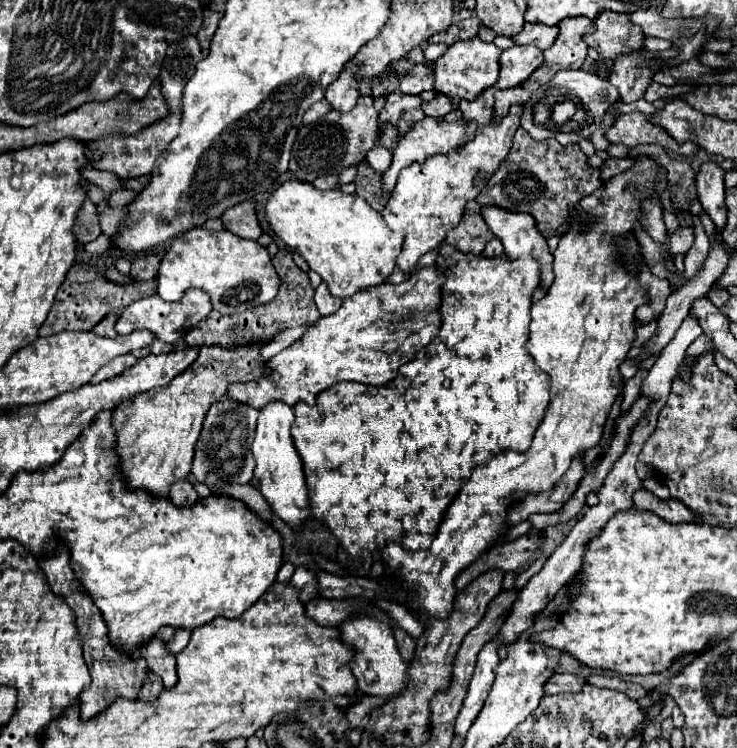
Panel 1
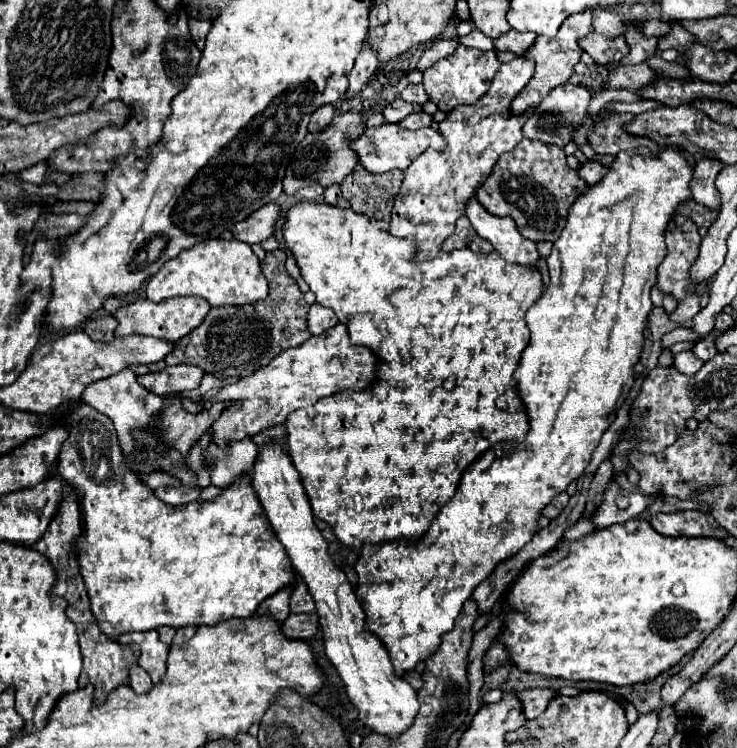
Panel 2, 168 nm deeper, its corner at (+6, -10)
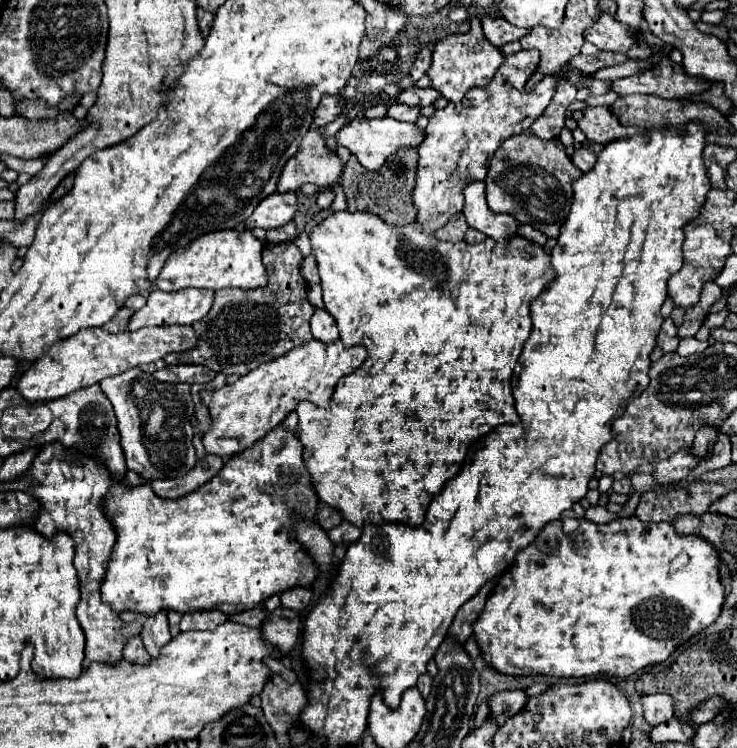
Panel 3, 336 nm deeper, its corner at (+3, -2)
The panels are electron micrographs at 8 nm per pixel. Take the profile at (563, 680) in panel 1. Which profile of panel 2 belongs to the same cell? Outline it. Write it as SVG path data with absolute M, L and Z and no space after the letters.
M534 688L534 690L524 690L524 692L518 692L518 694L516 694L516 698L518 698L520 704L522 704L522 712L524 712L526 720L538 718L538 716L546 710L548 702L550 702L554 696L556 696L556 694L554 694L552 690L548 690L548 688Z

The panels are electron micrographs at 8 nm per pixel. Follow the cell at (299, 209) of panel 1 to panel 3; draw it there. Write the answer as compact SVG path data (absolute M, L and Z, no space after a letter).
M339 210L323 216L311 228L309 240L311 240L311 254L317 260L317 268L321 276L323 302L327 312L335 318L339 326L340 339L345 346L365 346L369 352L369 358L363 362L363 366L359 366L359 370L339 380L339 386L335 386L335 394L331 396L329 408L317 408L311 402L301 402L297 406L303 460L311 474L313 488L321 502L329 504L331 508L337 508L343 514L343 518L357 528L363 528L365 522L379 522L379 520L403 522L407 526L421 526L427 514L427 506L431 504L431 498L435 498L435 494L439 494L439 490L443 490L443 486L459 474L463 466L463 458L467 456L469 448L479 440L479 436L489 434L495 426L501 424L521 424L511 394L511 374L521 354L521 348L531 334L529 304L555 278L553 266L549 262L551 258L539 244L533 244L519 235L506 236L499 242L489 242L487 238L481 244L467 244L467 242L453 244L453 242L441 242L437 238L425 236L419 224L391 228L381 218L375 218L375 214L349 212L349 210Z

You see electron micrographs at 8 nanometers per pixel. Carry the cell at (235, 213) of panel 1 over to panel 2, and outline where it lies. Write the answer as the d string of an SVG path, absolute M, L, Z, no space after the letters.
M266 204L266 206L258 208L254 214L250 214L244 222L238 222L232 228L232 234L236 240L242 240L250 246L260 244L274 234L278 218L280 218L280 206L278 204Z

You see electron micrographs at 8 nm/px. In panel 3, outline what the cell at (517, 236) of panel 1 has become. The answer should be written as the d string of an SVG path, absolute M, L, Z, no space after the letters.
M471 182L463 190L463 194L465 194L463 214L471 228L487 234L495 242L503 240L505 236L517 234L519 222L515 222L515 218L511 218L509 214L495 214L489 210L485 202L485 182Z

